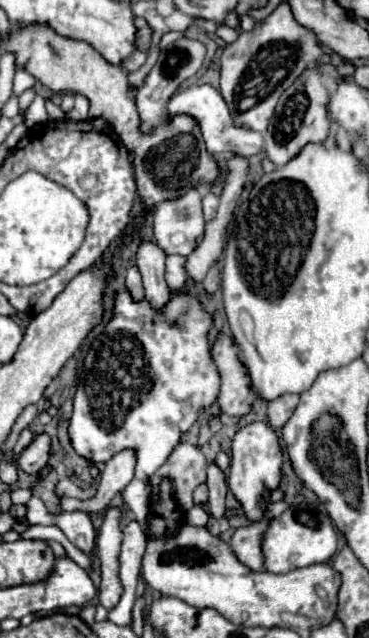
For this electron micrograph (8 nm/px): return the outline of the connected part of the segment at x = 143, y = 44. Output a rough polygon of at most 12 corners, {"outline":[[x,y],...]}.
{"outline":[[143,17],[133,19],[137,25],[137,49],[149,51],[153,29]]}

